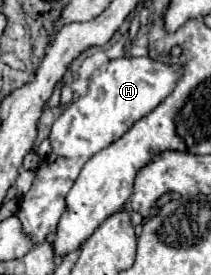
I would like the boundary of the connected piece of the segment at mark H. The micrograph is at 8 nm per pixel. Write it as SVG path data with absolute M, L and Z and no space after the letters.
M122 56L98 68L88 82L86 94L68 104L62 116L54 122L50 132L50 144L54 150L38 166L32 188L18 202L16 216L34 246L42 244L46 236L56 230L62 210L66 210L66 194L74 186L82 166L98 154L98 150L104 150L110 142L126 134L134 122L150 114L174 90L178 78L178 66L166 66L150 58Z

